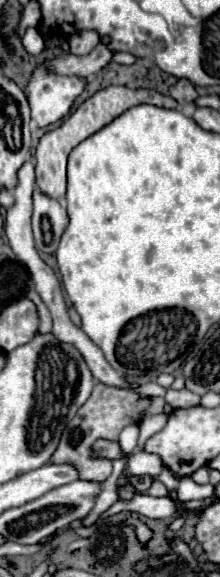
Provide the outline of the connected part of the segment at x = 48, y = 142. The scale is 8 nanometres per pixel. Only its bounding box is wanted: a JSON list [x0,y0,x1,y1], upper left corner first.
[36,86,178,200]

